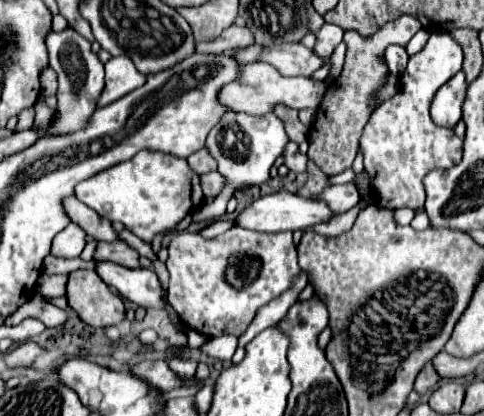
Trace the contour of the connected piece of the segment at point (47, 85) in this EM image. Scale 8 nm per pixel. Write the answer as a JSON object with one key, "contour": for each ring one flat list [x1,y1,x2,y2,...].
{"contour":[[44,67,40,71,40,87,42,87,42,95,54,95,58,81,56,81,56,73,50,67]]}

